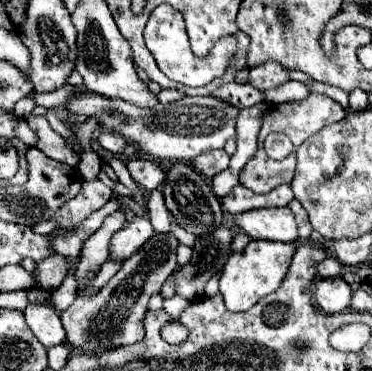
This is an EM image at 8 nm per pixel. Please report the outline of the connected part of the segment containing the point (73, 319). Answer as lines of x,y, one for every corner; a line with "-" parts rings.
171,232
155,234
137,254
125,260
121,270
95,296
79,296
67,310
63,310
61,322
67,332
67,344
81,352
101,354
111,348
141,342
145,338
143,318
147,312
147,302
153,294
161,292
163,282
175,272
177,246
179,240

